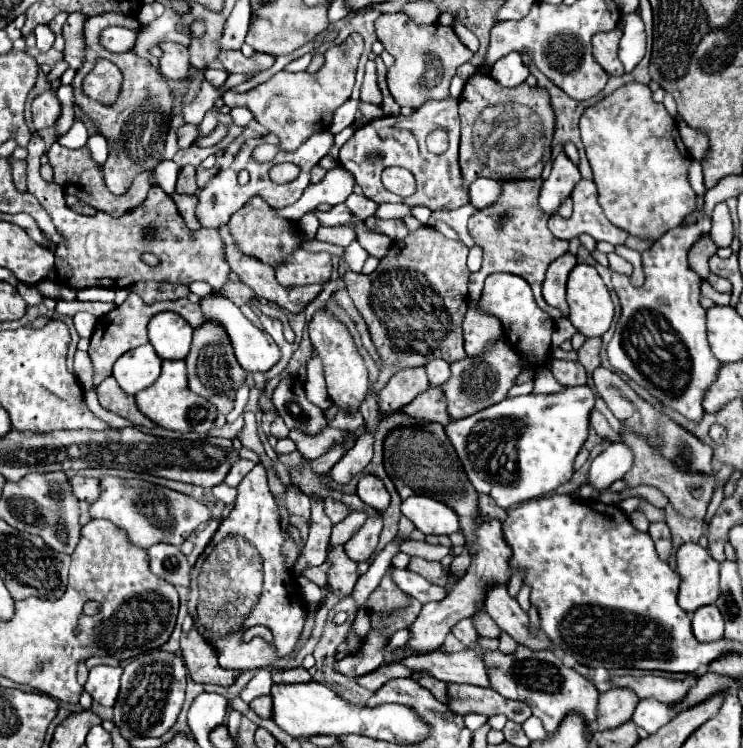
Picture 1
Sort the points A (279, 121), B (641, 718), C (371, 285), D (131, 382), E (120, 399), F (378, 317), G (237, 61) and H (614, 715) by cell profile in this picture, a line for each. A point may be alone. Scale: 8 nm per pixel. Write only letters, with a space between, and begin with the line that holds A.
A
B
C F
D
E
G
H

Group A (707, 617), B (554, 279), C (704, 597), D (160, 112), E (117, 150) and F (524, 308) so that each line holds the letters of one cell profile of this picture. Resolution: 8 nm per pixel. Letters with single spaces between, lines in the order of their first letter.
A
B
C
D E
F

